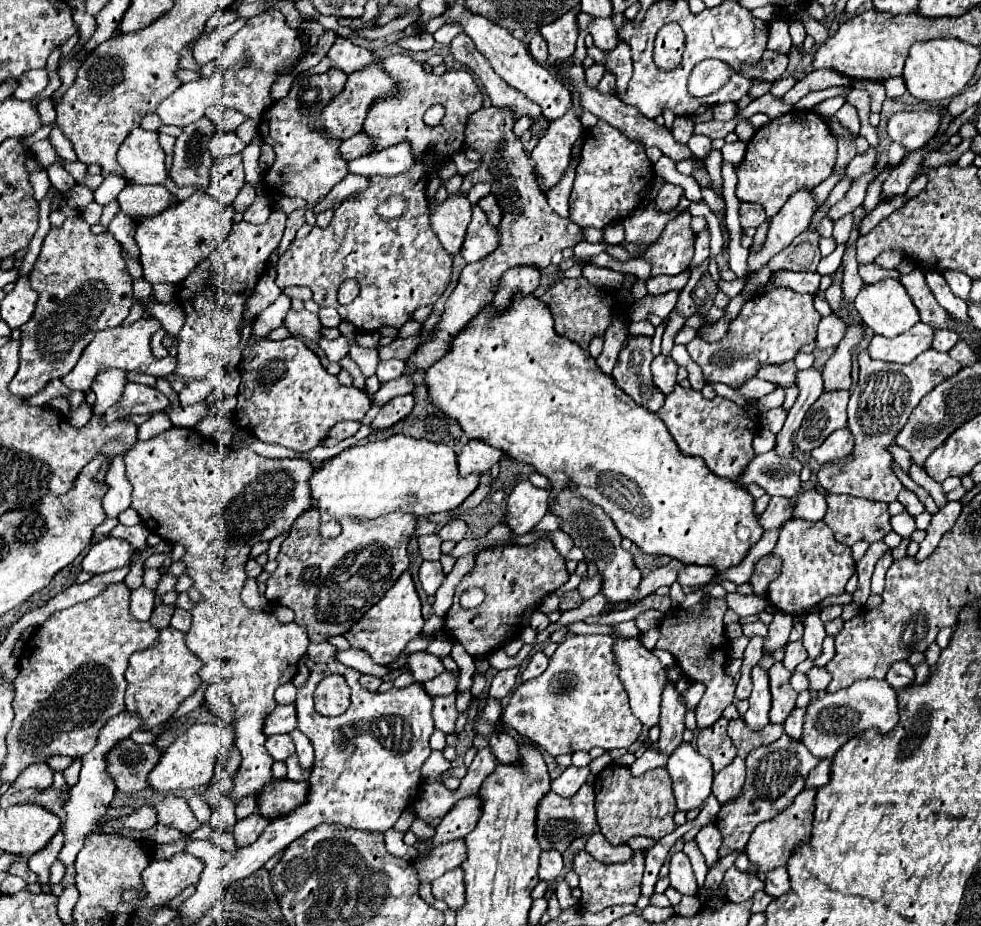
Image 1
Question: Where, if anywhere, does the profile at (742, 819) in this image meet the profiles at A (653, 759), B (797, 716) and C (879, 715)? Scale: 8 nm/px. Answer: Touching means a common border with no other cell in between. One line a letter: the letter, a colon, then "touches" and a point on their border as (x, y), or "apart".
A: apart
B: touches (791, 737)
C: touches (809, 750)

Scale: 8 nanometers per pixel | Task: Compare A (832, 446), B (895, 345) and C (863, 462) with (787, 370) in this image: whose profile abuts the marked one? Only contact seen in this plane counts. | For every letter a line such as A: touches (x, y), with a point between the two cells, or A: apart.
A: apart
B: apart
C: apart

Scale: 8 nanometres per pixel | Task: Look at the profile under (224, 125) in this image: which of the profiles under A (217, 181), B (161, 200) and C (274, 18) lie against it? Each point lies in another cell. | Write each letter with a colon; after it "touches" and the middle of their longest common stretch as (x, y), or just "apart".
A: apart
B: apart
C: touches (227, 107)

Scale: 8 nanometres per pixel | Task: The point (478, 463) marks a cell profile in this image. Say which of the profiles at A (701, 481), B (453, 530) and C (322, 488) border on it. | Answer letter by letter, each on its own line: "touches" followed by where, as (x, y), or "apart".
A: touches (489, 444)
B: apart
C: touches (468, 473)

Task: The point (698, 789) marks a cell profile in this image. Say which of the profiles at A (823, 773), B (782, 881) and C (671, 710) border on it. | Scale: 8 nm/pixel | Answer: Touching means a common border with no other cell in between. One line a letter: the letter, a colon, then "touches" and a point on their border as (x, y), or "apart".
A: apart
B: apart
C: touches (676, 747)

